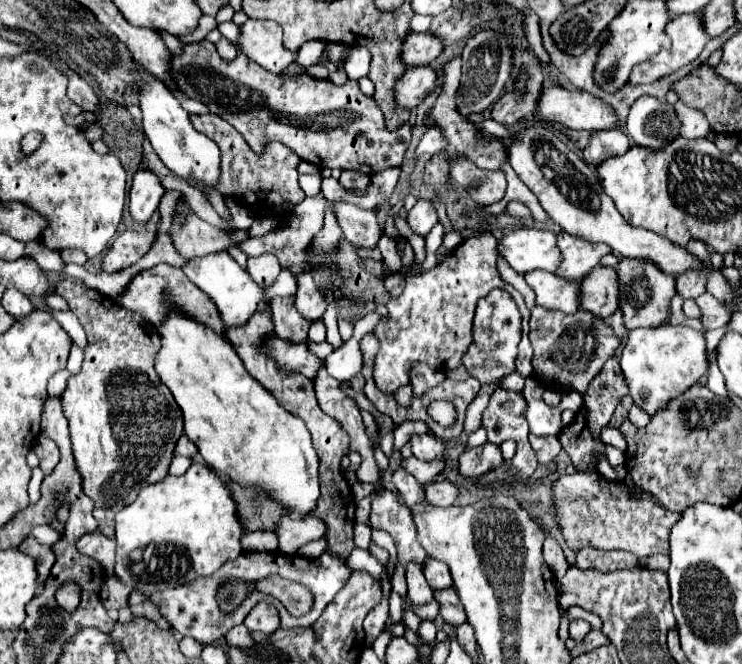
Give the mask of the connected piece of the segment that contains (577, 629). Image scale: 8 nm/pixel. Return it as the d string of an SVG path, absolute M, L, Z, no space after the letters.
M573 619L573 621L571 621L571 627L569 627L571 639L581 641L589 631L591 631L591 625L589 625L587 621L583 621L583 619Z

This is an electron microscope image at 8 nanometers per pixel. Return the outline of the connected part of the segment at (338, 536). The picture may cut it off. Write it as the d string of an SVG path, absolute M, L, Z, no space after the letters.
M269 301L265 305L265 309L255 311L245 325L227 329L227 339L231 341L233 349L241 357L247 373L251 377L255 377L265 389L269 389L289 413L301 417L307 425L307 429L311 431L313 447L319 455L319 481L321 481L321 497L317 501L317 509L313 511L313 515L327 523L327 535L325 535L325 539L329 543L327 551L337 553L341 557L347 557L355 549L355 543L353 543L353 523L355 523L355 505L353 503L355 501L353 501L351 489L349 489L349 485L347 485L347 481L339 469L339 463L341 463L341 457L349 453L349 449L347 449L349 437L335 419L331 419L329 415L325 415L321 411L321 407L315 399L311 379L297 375L295 371L291 371L291 373L281 371L281 367L277 367L277 363L273 363L273 359L269 359L269 355L265 355L265 351L261 351L261 339L265 339L265 335L275 335L275 325L271 319Z

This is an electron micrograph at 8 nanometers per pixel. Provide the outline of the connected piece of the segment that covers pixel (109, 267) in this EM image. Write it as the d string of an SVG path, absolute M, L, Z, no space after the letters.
M155 211L153 217L149 219L149 223L125 229L115 239L115 243L109 247L109 251L103 255L101 269L107 273L117 273L121 269L137 263L151 249L155 237L157 237L159 219L161 219L161 215L159 215L159 211Z

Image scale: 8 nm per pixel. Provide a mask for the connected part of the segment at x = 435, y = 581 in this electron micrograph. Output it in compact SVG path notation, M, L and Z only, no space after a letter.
M425 559L423 563L423 573L425 573L425 579L427 583L431 585L431 589L435 591L441 591L445 587L453 587L453 579L451 579L451 573L449 569L445 567L445 563L441 561L435 561L435 559Z

